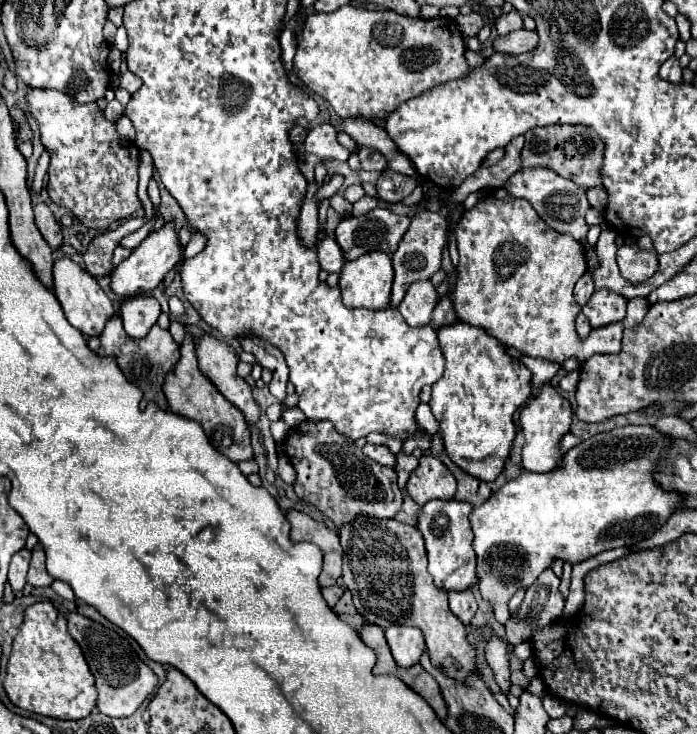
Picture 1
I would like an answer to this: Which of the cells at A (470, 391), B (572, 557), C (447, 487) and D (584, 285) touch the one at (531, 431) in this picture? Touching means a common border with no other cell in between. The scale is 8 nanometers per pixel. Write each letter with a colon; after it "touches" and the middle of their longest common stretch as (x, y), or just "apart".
A: touches (530, 398)
B: touches (546, 472)
C: apart
D: apart

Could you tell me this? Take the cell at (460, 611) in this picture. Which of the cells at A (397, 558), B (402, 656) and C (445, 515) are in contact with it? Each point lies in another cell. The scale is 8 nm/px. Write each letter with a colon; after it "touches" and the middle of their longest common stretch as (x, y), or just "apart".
A: touches (455, 614)
B: apart
C: touches (459, 590)

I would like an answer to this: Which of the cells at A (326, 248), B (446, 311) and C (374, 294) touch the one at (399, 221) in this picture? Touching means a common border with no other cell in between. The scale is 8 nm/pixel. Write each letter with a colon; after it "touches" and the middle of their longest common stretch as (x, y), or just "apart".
A: touches (339, 248)
B: apart
C: touches (370, 252)

